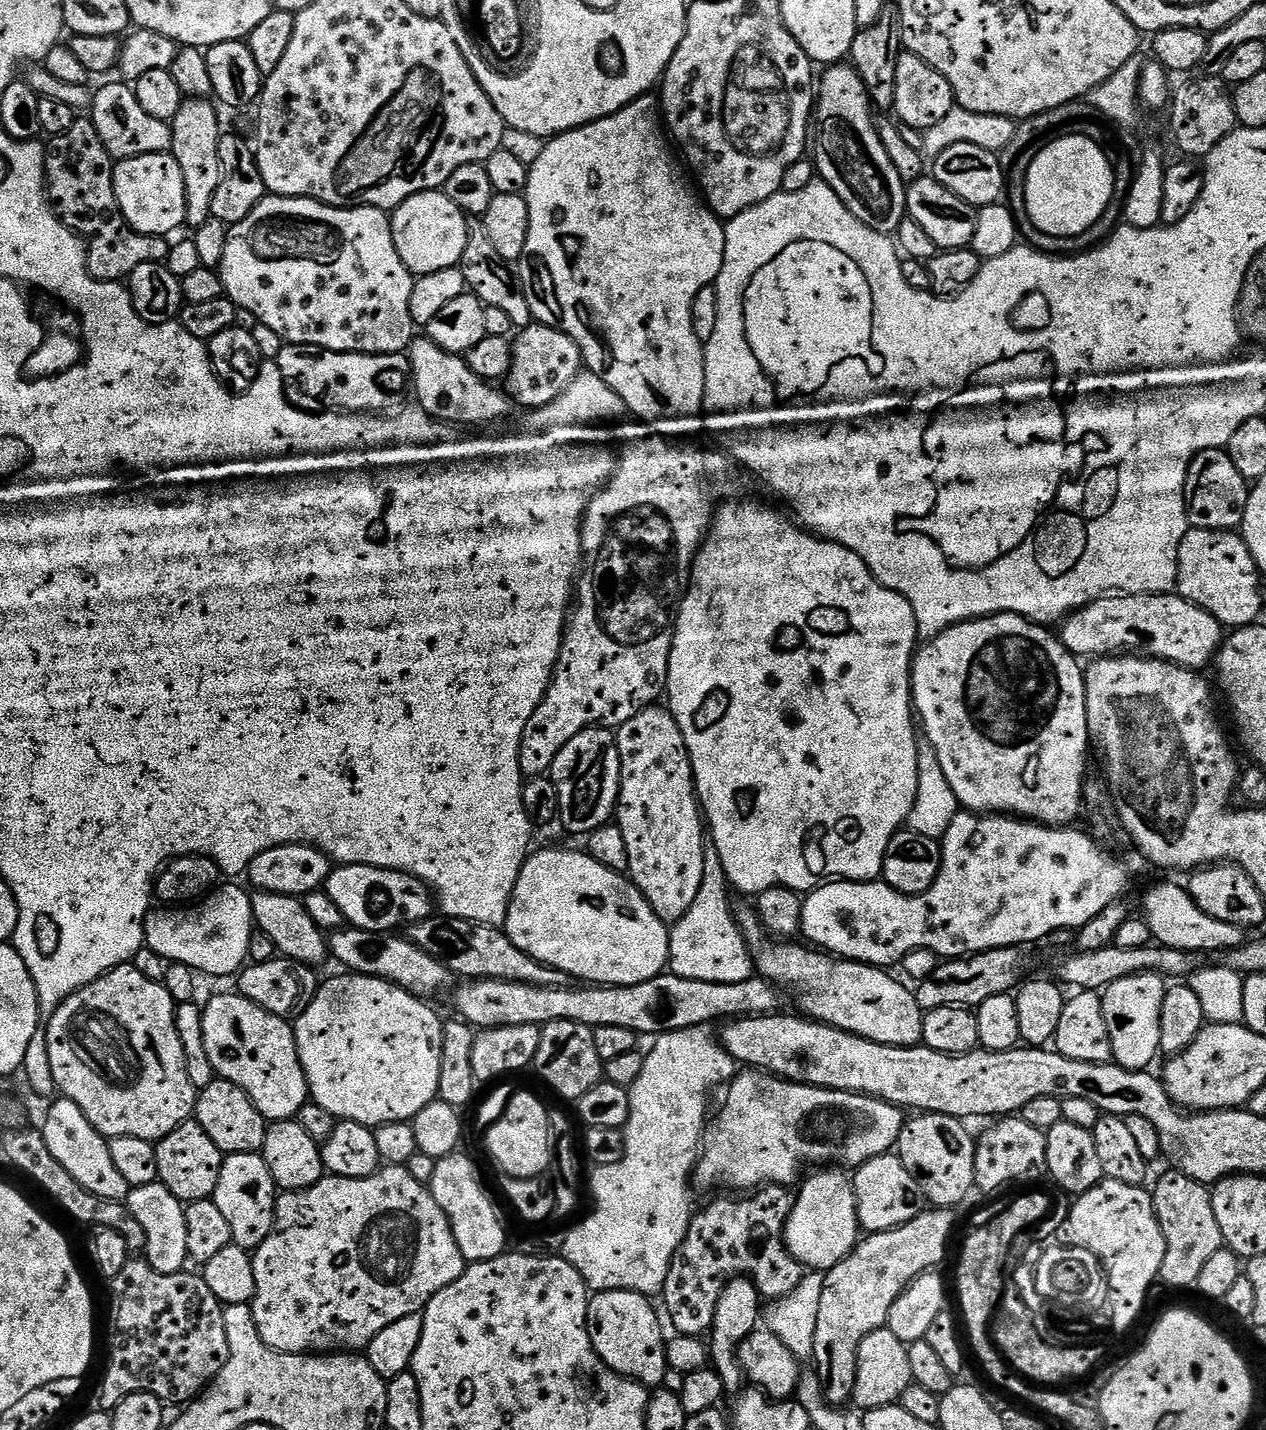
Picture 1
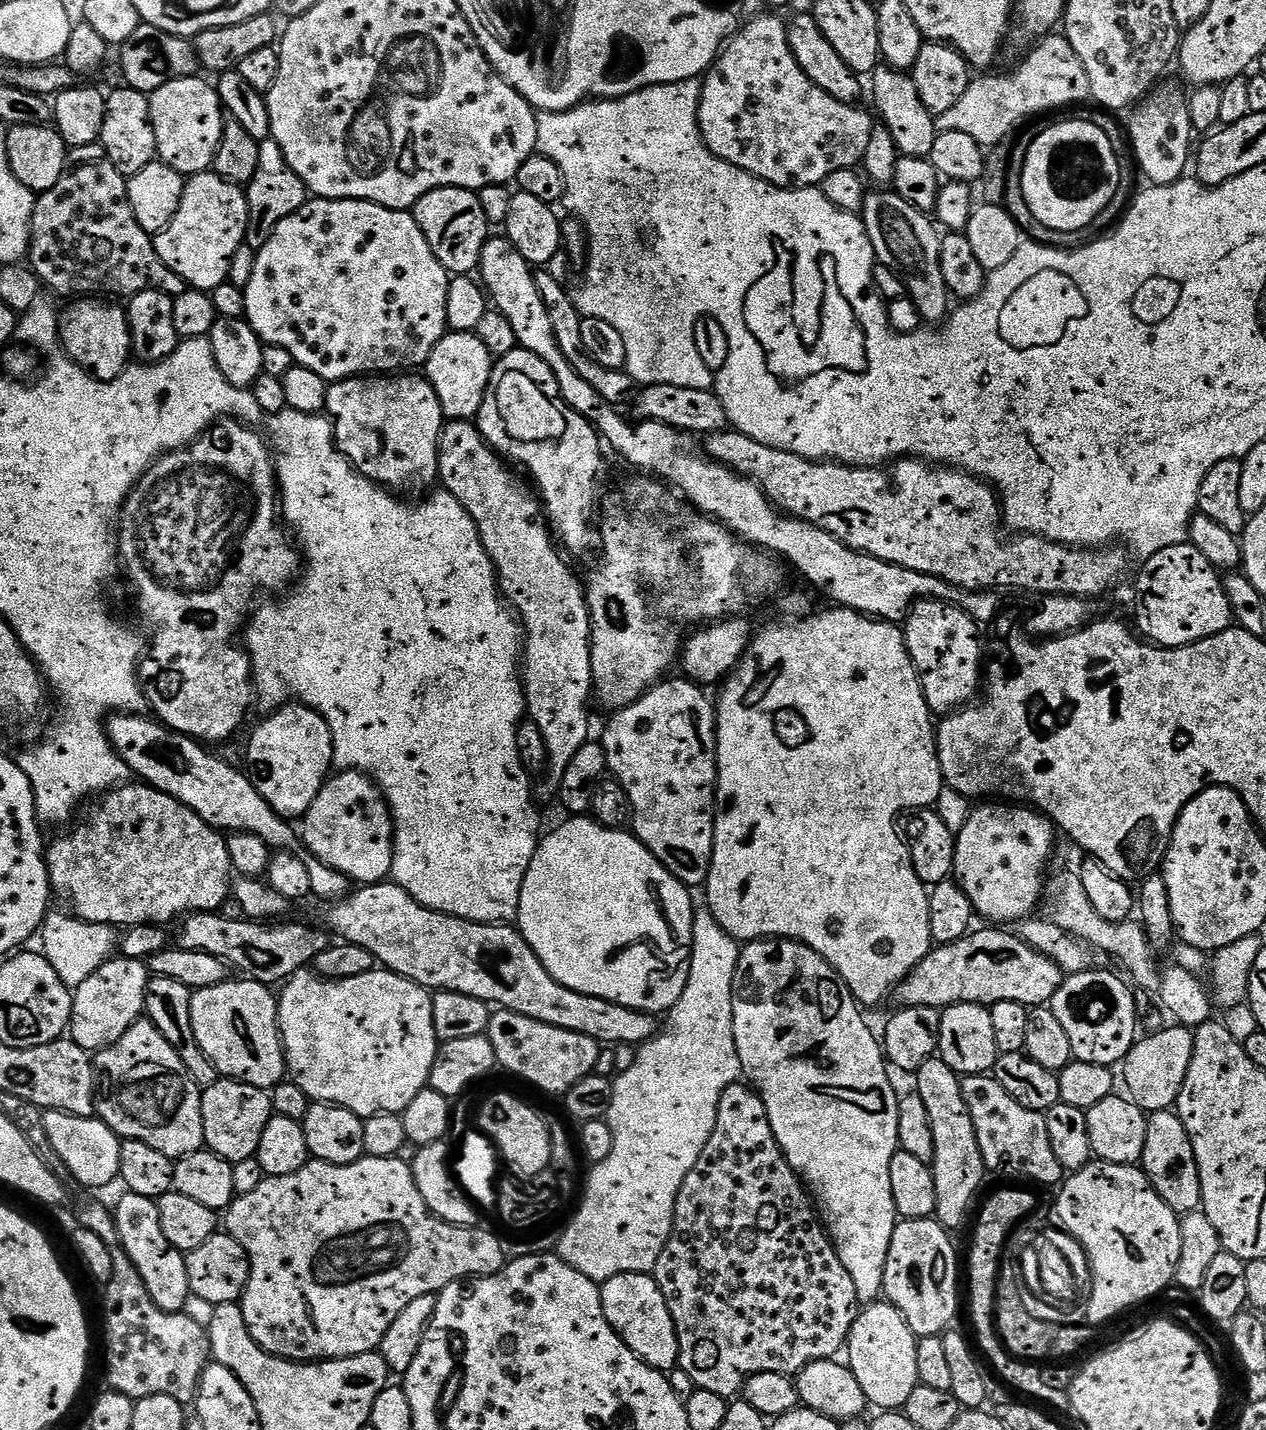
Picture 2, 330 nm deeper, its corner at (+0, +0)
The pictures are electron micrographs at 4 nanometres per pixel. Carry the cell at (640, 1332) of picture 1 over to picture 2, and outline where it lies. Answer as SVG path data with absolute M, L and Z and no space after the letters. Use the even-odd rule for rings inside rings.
M627 1272L600 1284L602 1310L606 1314L606 1322L652 1368L668 1374L680 1363L678 1350L678 1334L674 1326L674 1318L670 1318L670 1310L666 1306L666 1298L656 1285L656 1277L642 1272Z

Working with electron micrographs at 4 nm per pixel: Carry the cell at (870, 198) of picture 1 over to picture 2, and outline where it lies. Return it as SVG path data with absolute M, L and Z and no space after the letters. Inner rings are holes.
M895 190L872 191L864 197L862 219L866 226L866 234L874 246L877 261L890 266L890 270L898 274L898 278L904 284L906 296L916 304L921 321L943 321L950 312L950 293L946 286L946 278L942 278L942 236L937 225L925 213L910 206L910 202L903 200Z

